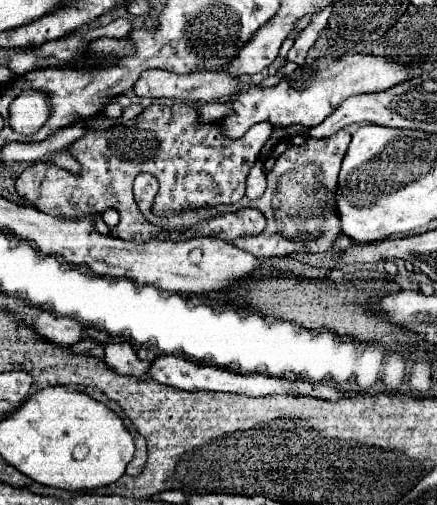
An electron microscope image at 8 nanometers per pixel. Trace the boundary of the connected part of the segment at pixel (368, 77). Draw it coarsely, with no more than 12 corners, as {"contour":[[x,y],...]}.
{"contour":[[345,54],[281,84],[245,84],[219,120],[241,138],[265,120],[321,124],[341,100],[405,82],[419,66]]}

